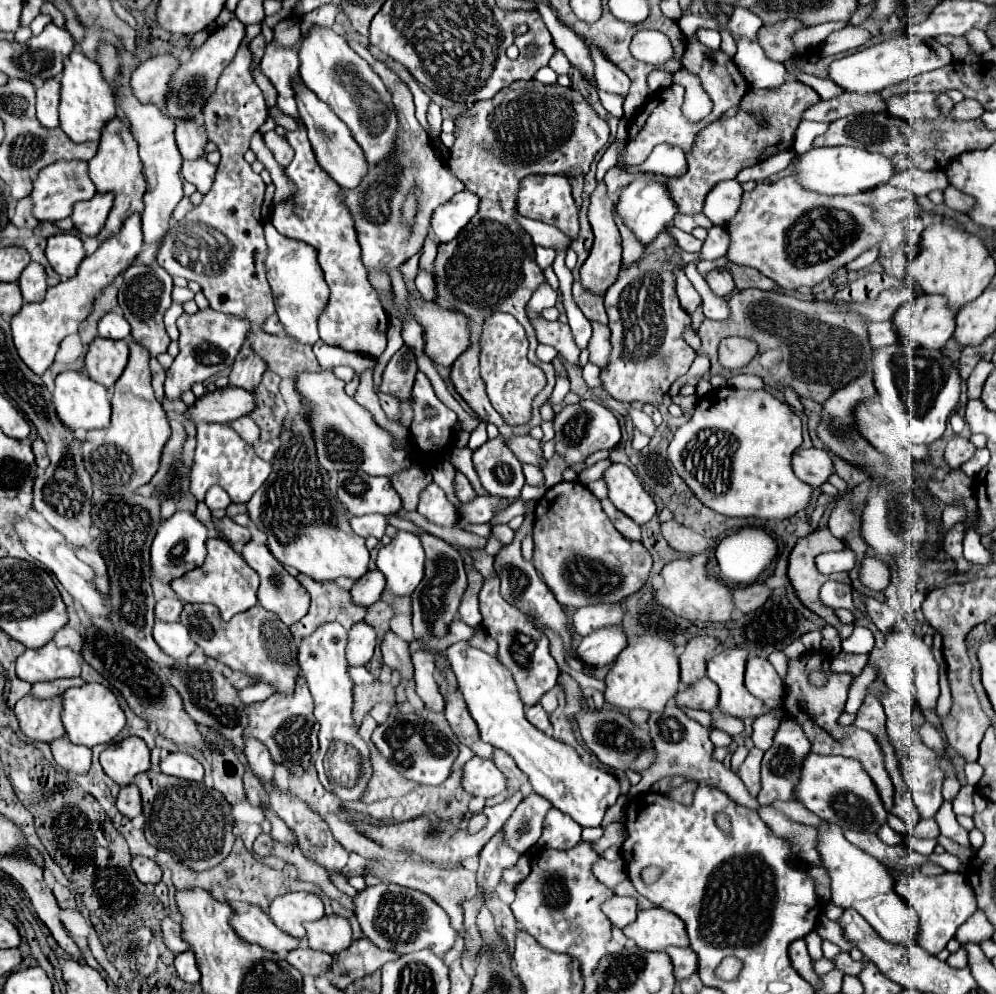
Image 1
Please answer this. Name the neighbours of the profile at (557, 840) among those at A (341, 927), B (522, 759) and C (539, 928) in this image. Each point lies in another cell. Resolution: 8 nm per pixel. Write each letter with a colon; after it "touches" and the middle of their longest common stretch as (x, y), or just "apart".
A: apart
B: touches (568, 815)
C: touches (560, 849)

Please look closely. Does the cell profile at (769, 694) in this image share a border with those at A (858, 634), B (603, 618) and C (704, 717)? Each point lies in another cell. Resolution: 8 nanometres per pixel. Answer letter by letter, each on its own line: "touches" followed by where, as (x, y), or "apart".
A: apart
B: apart
C: apart

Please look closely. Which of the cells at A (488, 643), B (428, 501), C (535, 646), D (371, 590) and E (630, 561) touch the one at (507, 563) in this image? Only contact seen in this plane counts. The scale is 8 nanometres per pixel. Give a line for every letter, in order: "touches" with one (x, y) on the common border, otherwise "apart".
A: apart
B: apart
C: touches (515, 605)
D: apart
E: touches (547, 586)

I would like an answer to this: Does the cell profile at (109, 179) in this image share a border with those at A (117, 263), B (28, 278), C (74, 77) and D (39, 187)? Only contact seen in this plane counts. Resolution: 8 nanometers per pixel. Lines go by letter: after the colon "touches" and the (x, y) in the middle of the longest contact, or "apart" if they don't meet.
A: touches (121, 227)
B: apart
C: touches (104, 126)
D: touches (90, 178)

